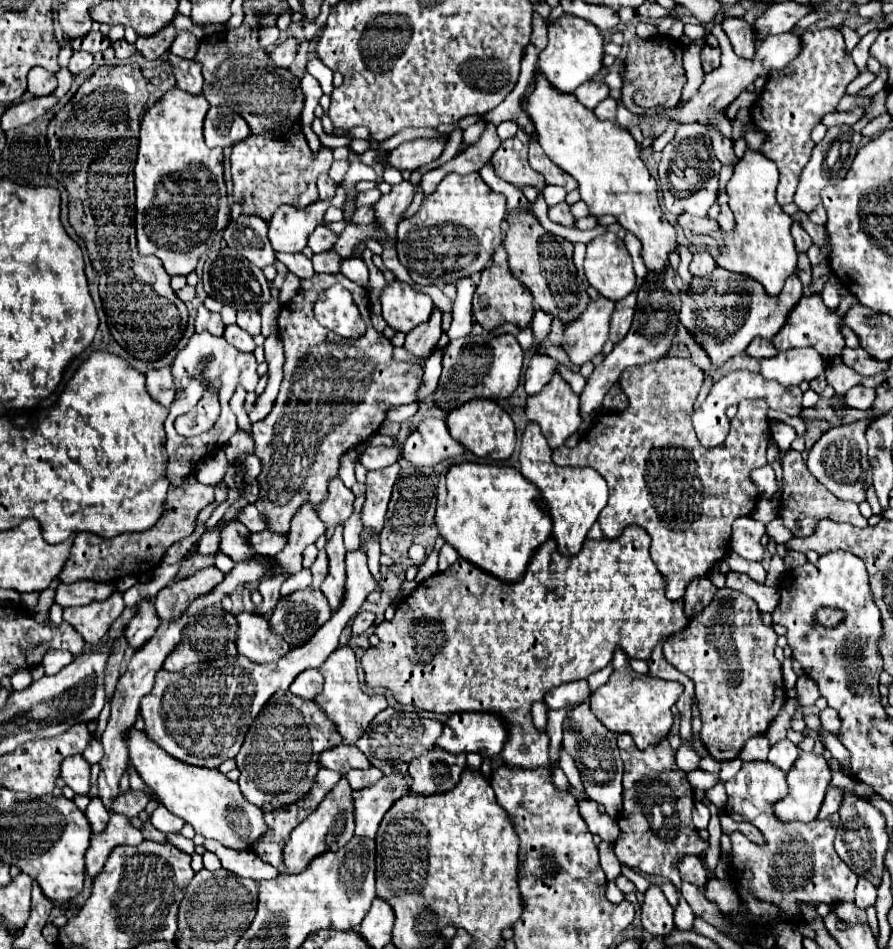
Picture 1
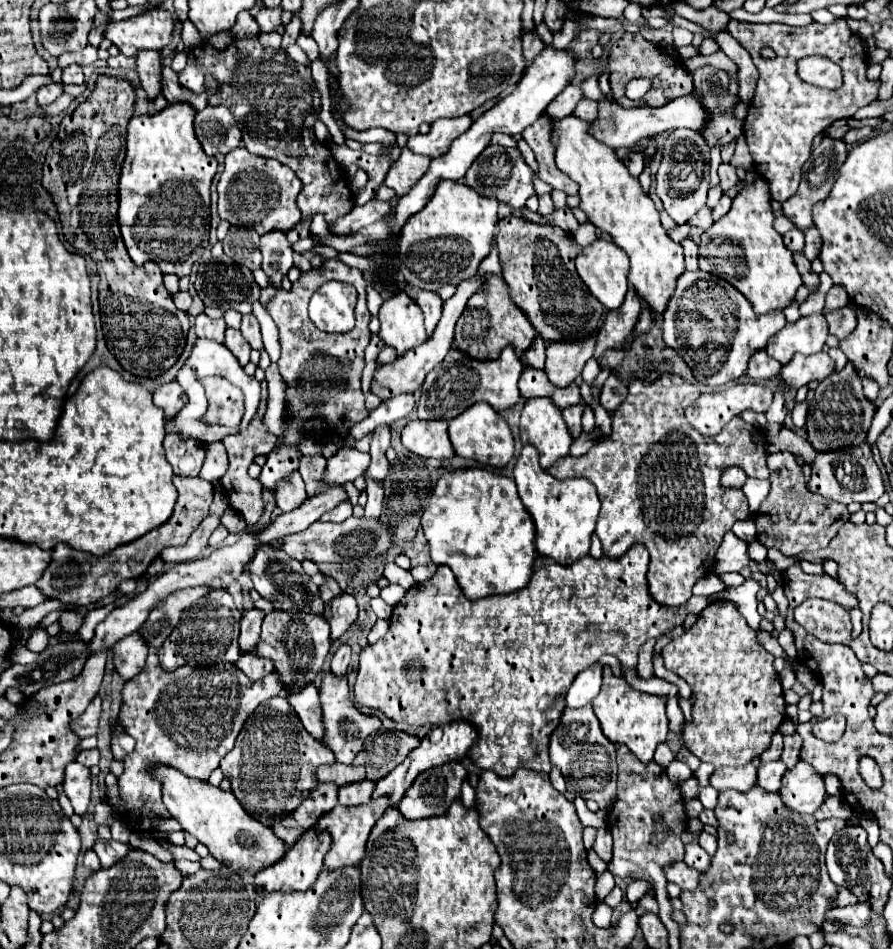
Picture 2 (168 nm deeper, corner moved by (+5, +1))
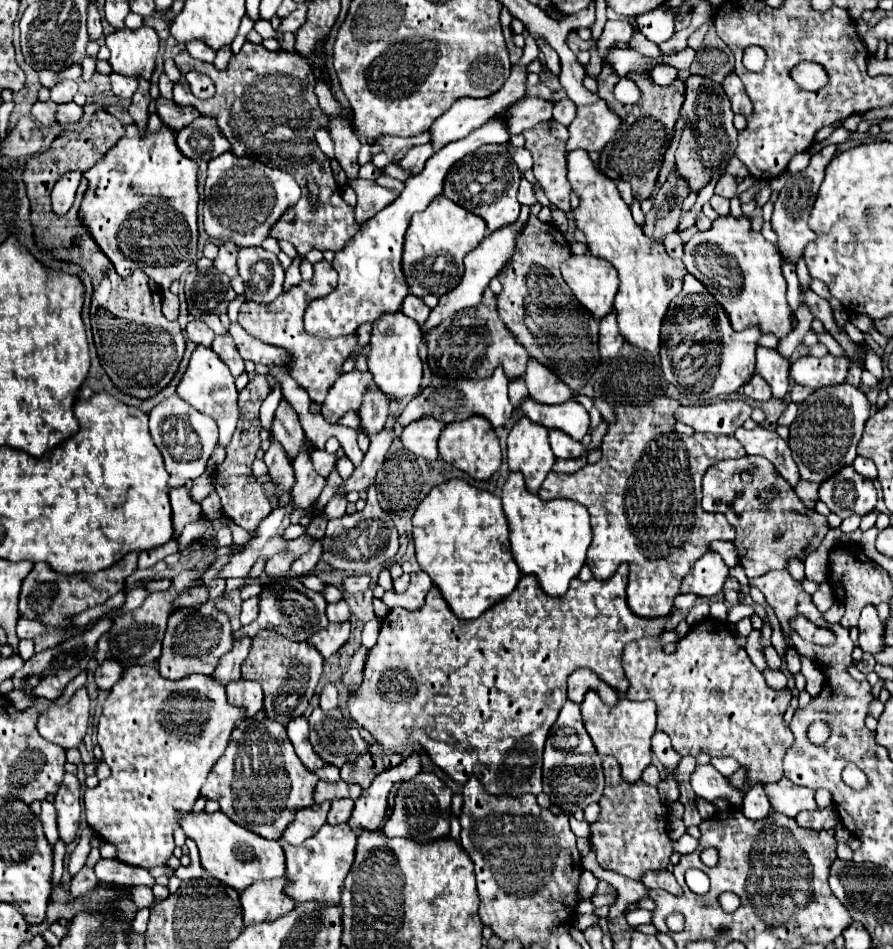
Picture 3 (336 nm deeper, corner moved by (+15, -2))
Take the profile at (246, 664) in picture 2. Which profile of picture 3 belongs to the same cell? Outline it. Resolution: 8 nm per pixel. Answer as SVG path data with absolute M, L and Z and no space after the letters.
M238 680L226 686L226 696L232 706L244 710L246 718L252 718L258 710L264 708L264 694L258 682L252 680Z

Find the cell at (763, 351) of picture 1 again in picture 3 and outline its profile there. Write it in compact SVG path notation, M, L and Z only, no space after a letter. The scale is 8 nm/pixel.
M754 374L752 380L746 386L742 386L742 392L744 392L744 396L748 396L748 398L752 398L756 402L766 402L766 400L772 398L772 392L770 392L766 380L762 376L758 376L758 374Z

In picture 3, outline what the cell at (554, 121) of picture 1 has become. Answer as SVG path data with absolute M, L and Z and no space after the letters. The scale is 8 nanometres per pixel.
M574 150L568 154L568 180L580 198L580 206L572 210L572 216L576 218L576 228L586 236L588 252L608 260L618 270L620 290L614 300L614 310L622 338L632 346L658 354L662 320L686 276L682 260L672 260L660 242L644 236L642 228L632 220L632 212L624 204L616 184L596 170L588 152Z

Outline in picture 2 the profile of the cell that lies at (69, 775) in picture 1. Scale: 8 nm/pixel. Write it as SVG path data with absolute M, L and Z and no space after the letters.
M72 761L64 769L64 793L72 801L74 813L84 815L90 803L90 771L88 767Z

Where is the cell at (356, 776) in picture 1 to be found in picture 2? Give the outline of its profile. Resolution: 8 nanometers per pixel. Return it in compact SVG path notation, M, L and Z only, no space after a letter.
M362 779L362 781L342 785L338 789L338 799L342 805L362 805L372 799L372 791L374 791L374 781Z

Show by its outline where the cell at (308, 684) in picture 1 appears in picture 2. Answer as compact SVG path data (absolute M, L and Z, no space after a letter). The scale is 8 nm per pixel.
M314 683L304 685L302 689L296 689L294 693L288 695L290 705L298 713L304 729L312 733L314 737L322 739L324 737L324 727L322 727L322 711L320 711L320 699L318 699L318 689Z

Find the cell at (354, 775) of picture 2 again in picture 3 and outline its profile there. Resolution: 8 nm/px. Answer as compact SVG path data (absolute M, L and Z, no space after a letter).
M318 782L314 800L316 802L326 802L326 800L336 800L336 798L352 798L356 800L360 796L362 788L360 786L348 786L346 782Z

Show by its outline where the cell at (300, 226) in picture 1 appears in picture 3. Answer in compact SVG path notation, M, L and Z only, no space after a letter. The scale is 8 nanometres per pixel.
M240 248L238 274L246 282L246 300L256 304L270 304L282 294L284 268L276 254L264 248Z

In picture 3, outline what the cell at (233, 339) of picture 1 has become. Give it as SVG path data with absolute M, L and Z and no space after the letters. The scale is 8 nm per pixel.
M230 334L226 336L216 336L214 342L212 342L212 350L220 356L220 360L230 368L232 376L240 376L244 374L244 360L242 356L238 354L236 346L234 346L234 340Z

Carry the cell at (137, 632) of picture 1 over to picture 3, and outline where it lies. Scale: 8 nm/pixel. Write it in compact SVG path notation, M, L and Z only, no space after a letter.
M104 660L94 672L94 680L98 690L110 690L122 676L122 666L116 660Z

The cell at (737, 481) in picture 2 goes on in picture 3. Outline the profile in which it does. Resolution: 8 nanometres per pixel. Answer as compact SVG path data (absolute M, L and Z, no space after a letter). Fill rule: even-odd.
M744 456L738 460L724 460L720 464L714 464L712 468L708 468L708 472L704 474L702 480L702 508L708 512L724 512L724 516L728 516L728 522L732 524L732 528L736 528L736 550L740 556L740 566L744 568L748 578L756 578L762 576L768 570L774 568L786 568L790 558L798 558L798 560L806 560L806 556L810 552L814 552L820 542L824 540L824 536L828 534L828 522L826 516L818 514L818 512L810 512L806 508L796 510L796 494L794 490L788 486L788 482L776 474L776 468L772 466L770 460L764 460L764 456ZM742 472L750 472L752 474L752 482L744 484L740 480Z

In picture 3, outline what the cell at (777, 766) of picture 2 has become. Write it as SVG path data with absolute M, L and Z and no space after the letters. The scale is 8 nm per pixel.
M756 784L748 790L748 794L744 796L744 804L742 804L742 814L750 820L764 820L768 818L768 814L772 814L770 802L764 794L762 784Z

